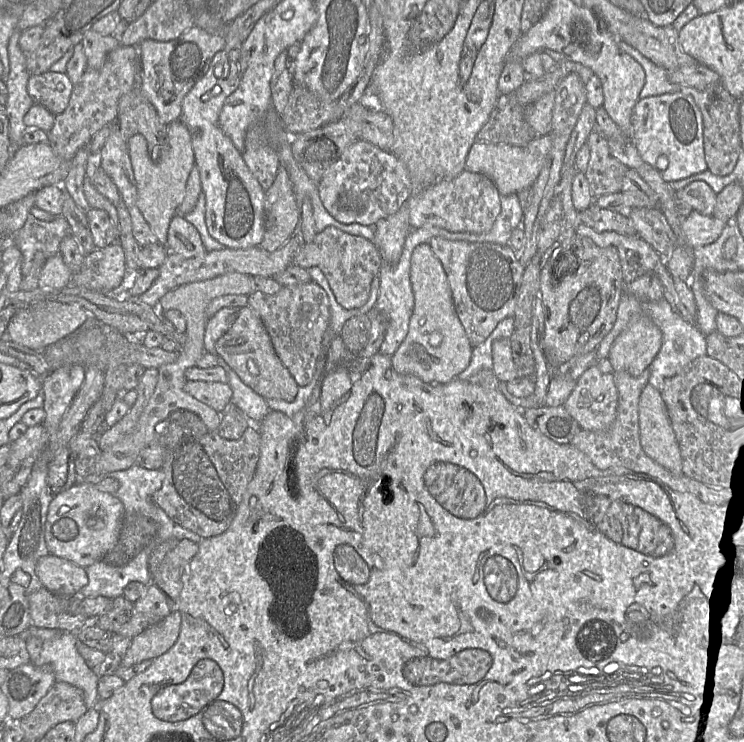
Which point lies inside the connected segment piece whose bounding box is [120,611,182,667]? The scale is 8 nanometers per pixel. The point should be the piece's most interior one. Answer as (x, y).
(156, 640)

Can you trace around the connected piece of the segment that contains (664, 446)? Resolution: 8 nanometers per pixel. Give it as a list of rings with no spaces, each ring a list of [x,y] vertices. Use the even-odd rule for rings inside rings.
[[[647,383],[638,403],[640,444],[655,462],[675,475],[682,474],[679,445],[660,390]]]

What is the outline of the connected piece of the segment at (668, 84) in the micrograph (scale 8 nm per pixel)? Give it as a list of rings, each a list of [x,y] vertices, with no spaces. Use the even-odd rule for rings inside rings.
[[[617,39],[620,48],[632,56],[645,71],[645,83],[639,95],[640,99],[680,91],[680,85],[669,80],[666,69],[652,62],[622,39]]]

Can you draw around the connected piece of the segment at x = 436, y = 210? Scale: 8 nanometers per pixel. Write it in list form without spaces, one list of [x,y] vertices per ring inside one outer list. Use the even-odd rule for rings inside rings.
[[[462,171],[457,177],[445,179],[427,190],[408,199],[409,222],[413,229],[435,226],[450,232],[486,233],[491,230],[501,211],[501,195],[495,184],[485,175]]]

